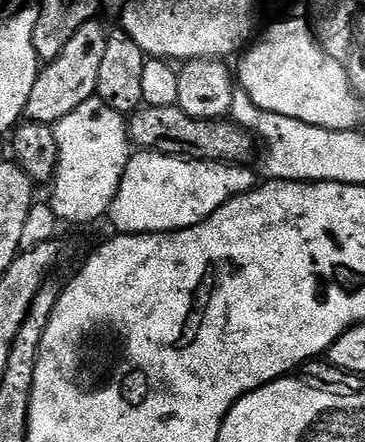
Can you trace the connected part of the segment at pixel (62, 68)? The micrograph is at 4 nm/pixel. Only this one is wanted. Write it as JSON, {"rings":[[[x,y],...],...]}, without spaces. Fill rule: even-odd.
{"rings":[[[93,20],[82,24],[78,32],[62,48],[62,53],[41,69],[40,75],[34,80],[34,89],[30,91],[30,100],[26,100],[24,109],[27,121],[47,122],[55,124],[62,116],[70,116],[78,104],[86,104],[86,100],[96,97],[98,84],[98,67],[102,64],[102,55],[106,53],[108,34]]]}

